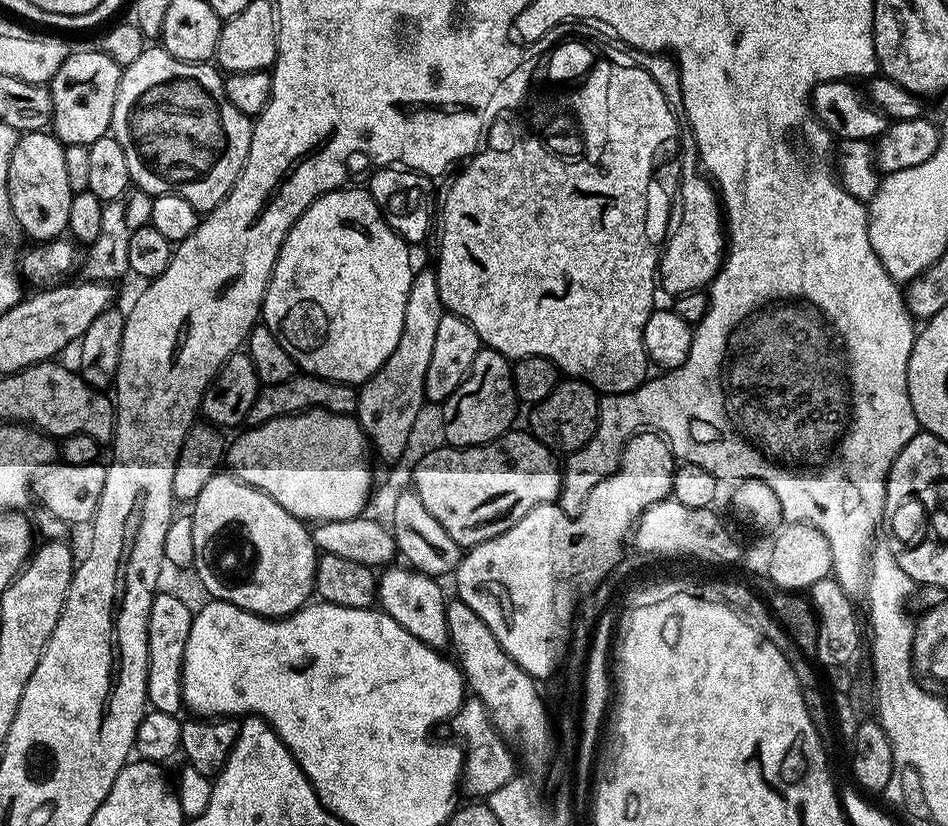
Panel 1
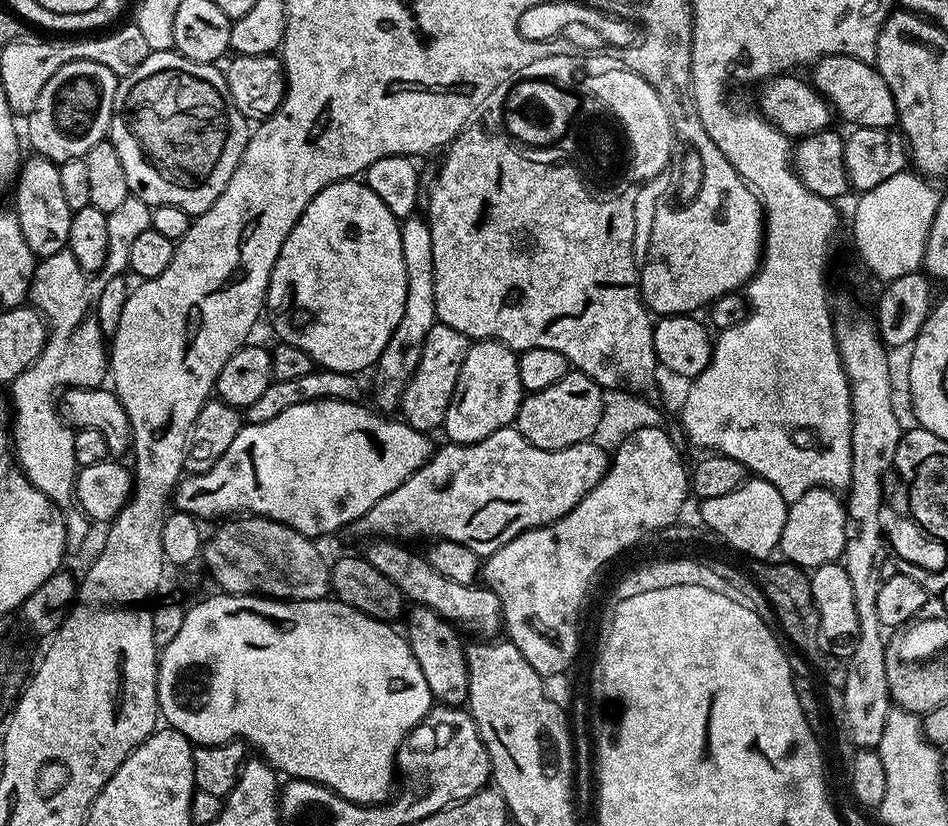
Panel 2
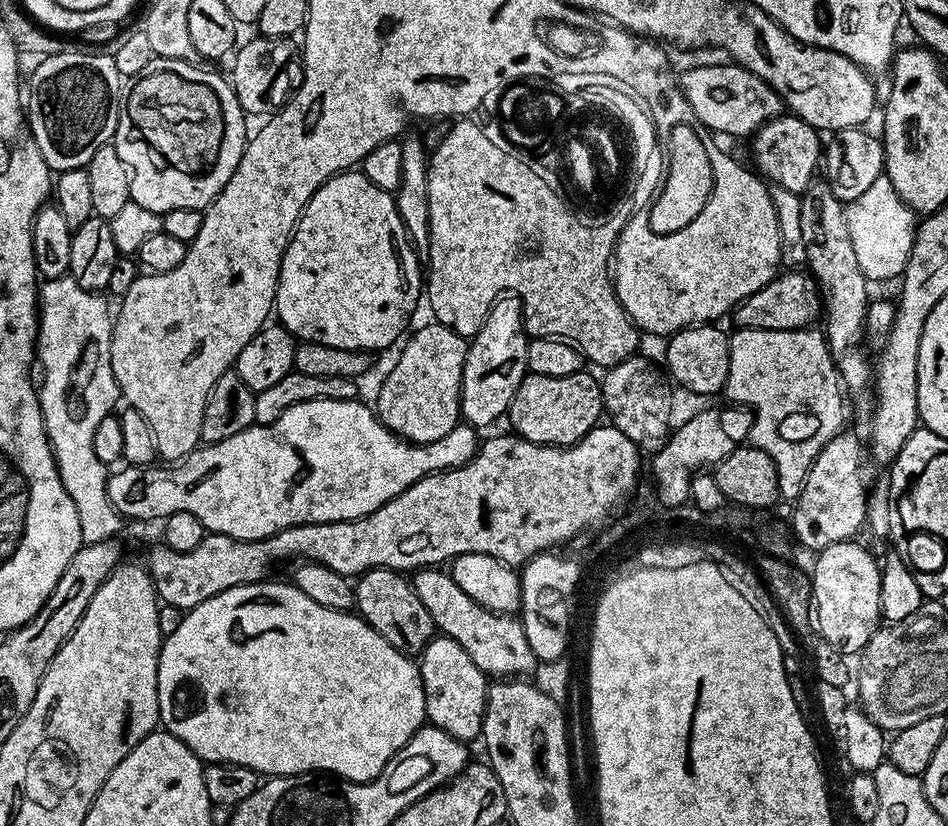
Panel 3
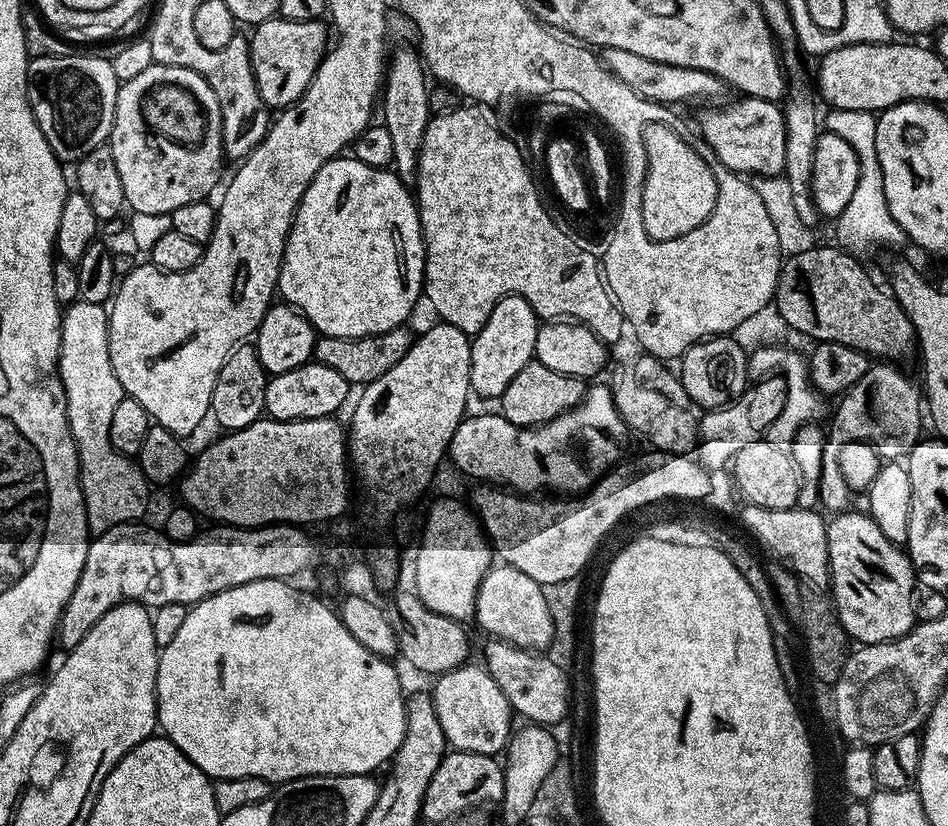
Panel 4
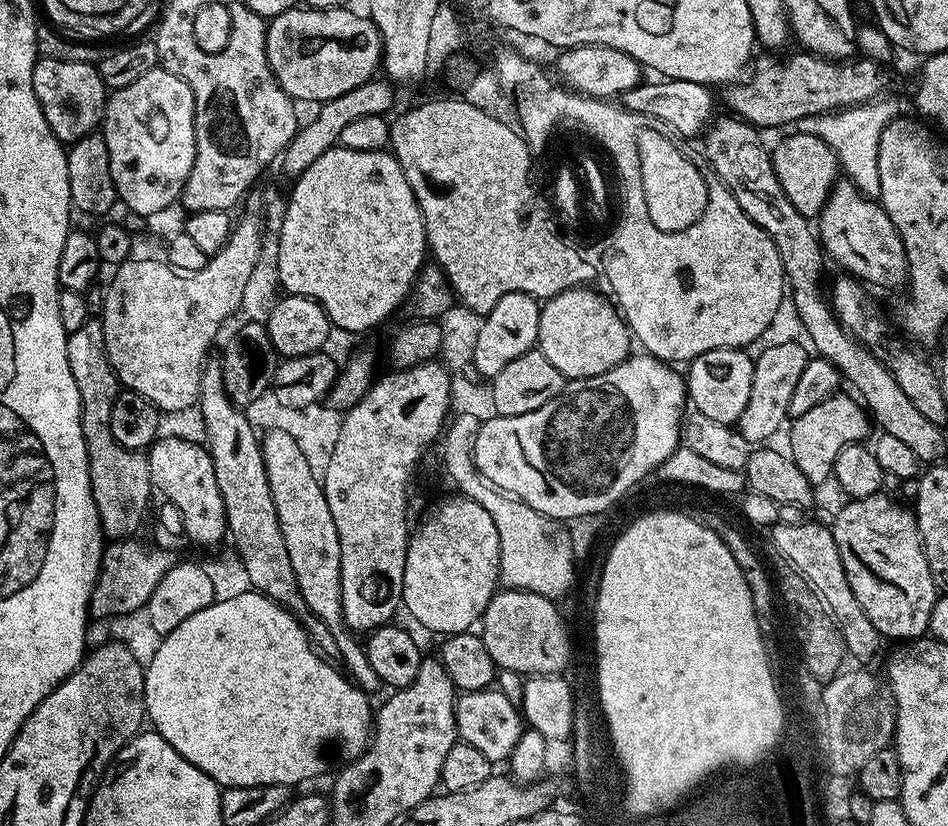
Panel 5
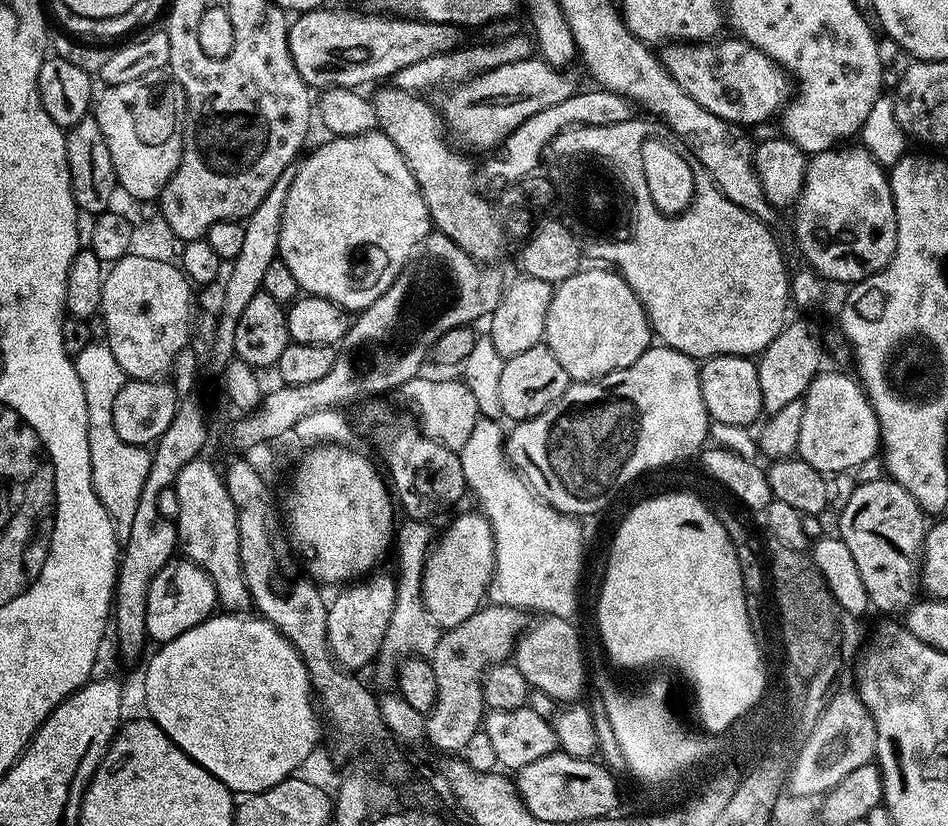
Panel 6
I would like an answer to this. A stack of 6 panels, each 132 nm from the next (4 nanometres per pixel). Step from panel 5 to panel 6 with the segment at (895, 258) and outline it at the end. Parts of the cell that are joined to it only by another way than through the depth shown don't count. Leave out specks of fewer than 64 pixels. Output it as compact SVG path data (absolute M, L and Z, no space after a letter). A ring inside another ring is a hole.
M837 146L809 159L800 198L794 205L796 244L808 263L805 265L825 281L837 280L843 286L882 271L896 249L896 211L889 173L863 146L848 147L852 146Z

